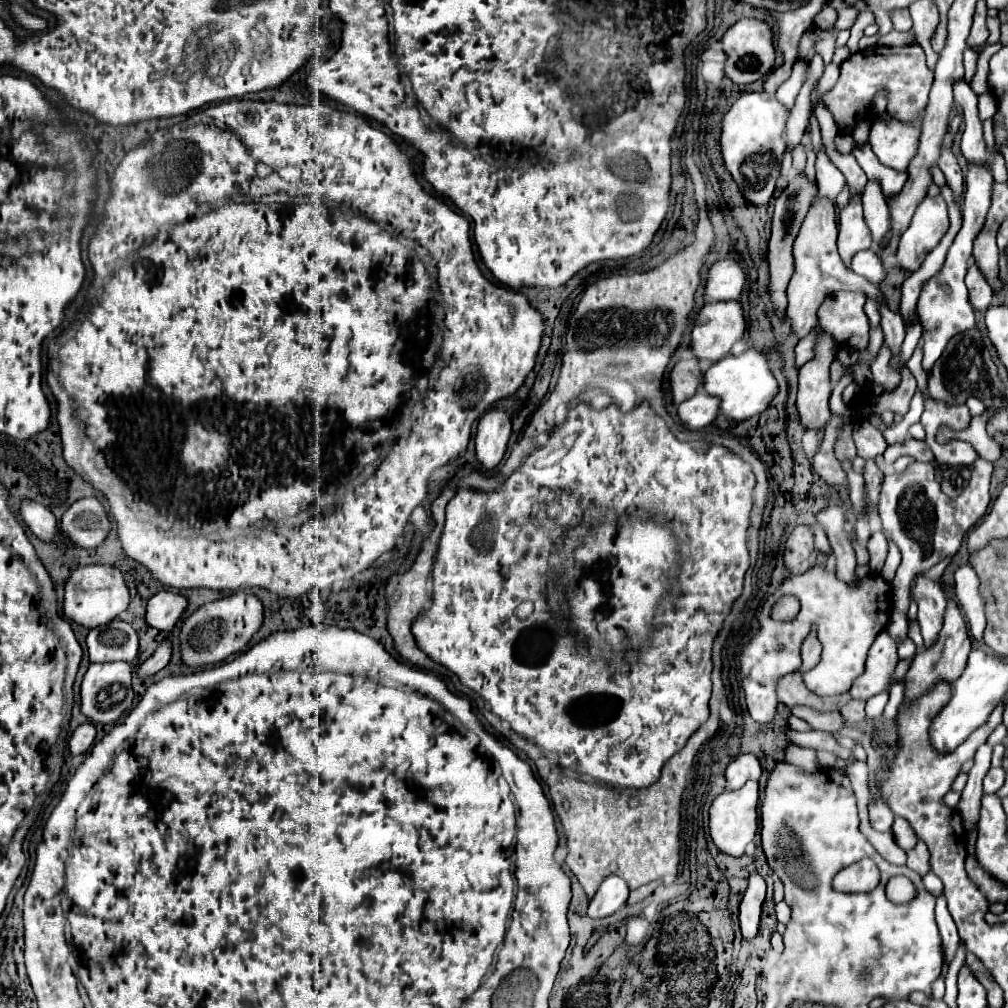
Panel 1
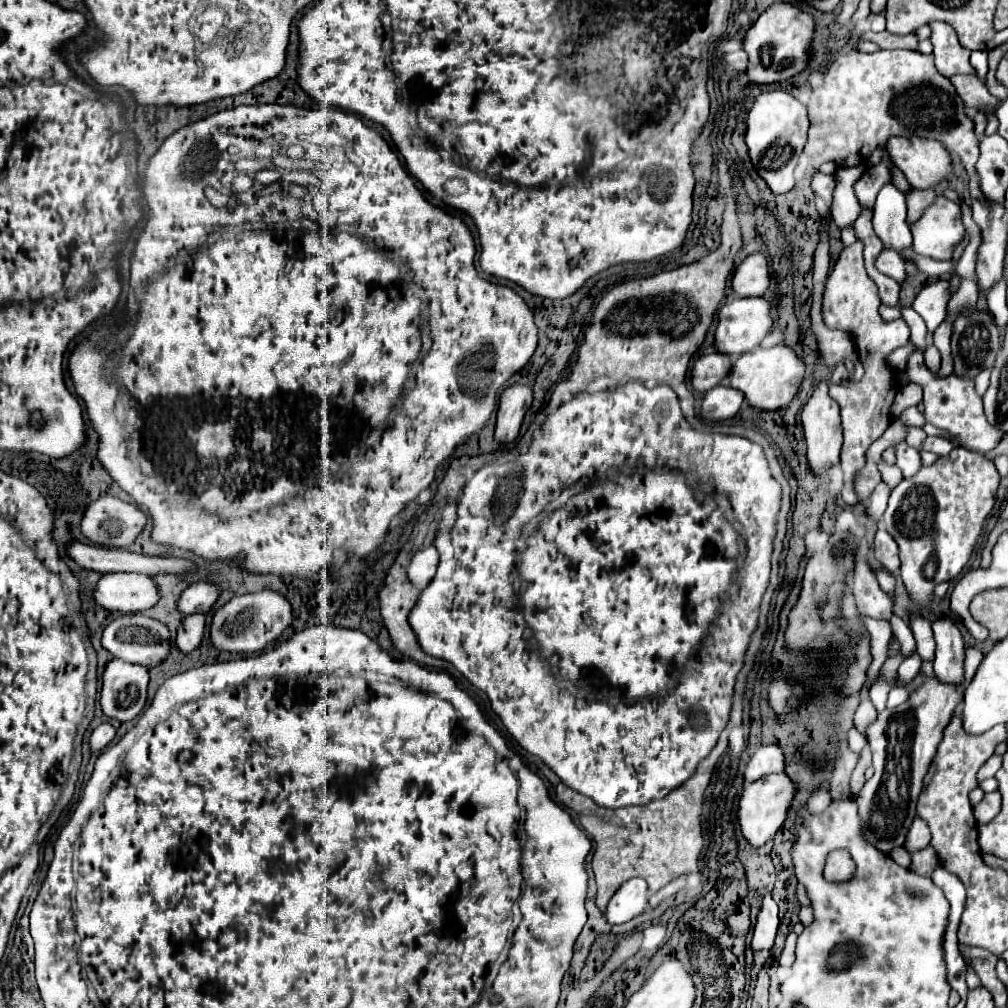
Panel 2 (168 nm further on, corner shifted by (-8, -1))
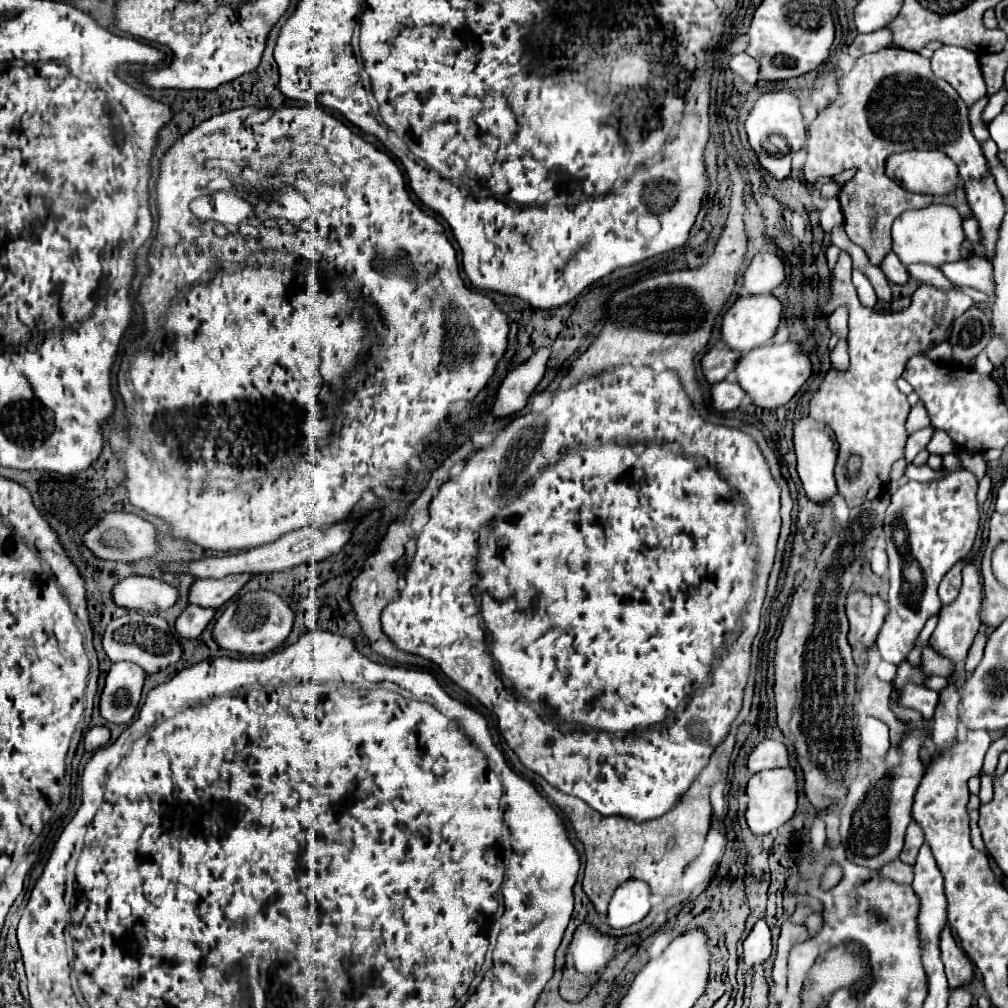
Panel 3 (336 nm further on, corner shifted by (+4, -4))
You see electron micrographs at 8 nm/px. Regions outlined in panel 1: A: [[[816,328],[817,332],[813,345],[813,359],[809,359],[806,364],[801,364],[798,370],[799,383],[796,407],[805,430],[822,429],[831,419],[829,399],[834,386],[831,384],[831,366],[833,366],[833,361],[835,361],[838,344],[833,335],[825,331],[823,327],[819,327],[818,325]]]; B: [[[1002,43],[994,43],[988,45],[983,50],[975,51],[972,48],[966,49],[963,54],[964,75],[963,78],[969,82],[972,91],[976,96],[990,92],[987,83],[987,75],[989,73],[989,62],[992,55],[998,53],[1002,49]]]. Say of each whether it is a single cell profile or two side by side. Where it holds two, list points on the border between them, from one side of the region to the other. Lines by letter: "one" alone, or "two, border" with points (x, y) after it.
A: one
B: two, border (978, 52), (975, 70), (969, 81)

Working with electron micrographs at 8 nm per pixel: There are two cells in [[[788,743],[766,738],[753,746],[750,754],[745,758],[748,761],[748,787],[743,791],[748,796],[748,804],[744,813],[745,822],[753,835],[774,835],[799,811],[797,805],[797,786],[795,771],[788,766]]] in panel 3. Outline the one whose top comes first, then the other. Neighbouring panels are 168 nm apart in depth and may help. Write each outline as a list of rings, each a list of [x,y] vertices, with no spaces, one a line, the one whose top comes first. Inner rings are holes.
[[[766,738],[753,746],[750,754],[745,758],[748,761],[747,773],[759,773],[767,769],[788,767],[788,743],[774,741]]]
[[[791,767],[767,769],[748,775],[748,787],[743,791],[748,796],[748,804],[744,813],[745,822],[753,835],[774,835],[799,811],[797,805],[796,774]]]

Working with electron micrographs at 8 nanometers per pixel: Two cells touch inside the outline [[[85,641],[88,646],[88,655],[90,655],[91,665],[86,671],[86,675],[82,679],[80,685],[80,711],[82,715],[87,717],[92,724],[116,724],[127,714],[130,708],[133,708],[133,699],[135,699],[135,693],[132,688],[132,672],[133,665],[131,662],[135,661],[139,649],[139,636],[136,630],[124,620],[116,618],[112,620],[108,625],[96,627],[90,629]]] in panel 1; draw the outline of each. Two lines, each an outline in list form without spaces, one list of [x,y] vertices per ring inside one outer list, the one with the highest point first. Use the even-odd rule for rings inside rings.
[[[116,618],[108,625],[90,629],[87,635],[85,641],[91,664],[135,661],[139,636],[130,623]]]
[[[114,661],[91,664],[80,685],[80,711],[92,724],[116,724],[133,708],[135,693],[132,688],[131,662]]]

